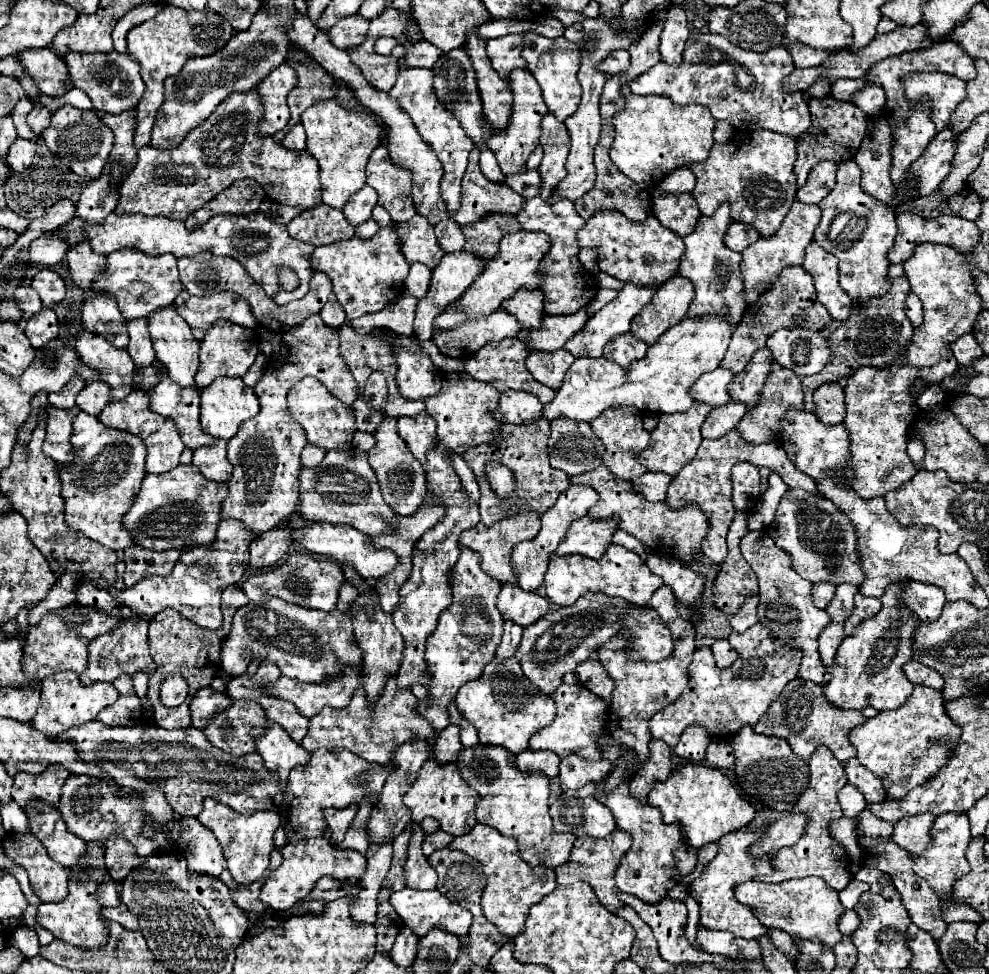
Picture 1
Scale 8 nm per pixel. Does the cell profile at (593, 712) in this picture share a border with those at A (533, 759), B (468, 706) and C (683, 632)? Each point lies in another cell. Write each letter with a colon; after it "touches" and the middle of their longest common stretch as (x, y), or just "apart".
A: touches (546, 750)
B: touches (548, 724)
C: touches (607, 711)

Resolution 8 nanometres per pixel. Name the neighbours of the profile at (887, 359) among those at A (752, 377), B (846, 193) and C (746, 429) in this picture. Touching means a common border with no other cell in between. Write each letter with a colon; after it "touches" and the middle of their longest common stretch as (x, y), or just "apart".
A: apart
B: touches (874, 296)
C: touches (803, 393)

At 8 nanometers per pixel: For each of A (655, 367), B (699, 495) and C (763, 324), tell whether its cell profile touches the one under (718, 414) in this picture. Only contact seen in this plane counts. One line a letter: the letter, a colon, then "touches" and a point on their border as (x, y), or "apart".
A: apart
B: touches (719, 436)
C: apart

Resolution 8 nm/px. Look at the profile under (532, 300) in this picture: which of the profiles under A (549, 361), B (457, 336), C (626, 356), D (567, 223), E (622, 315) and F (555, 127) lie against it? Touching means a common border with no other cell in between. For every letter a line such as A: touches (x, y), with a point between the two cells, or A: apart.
A: apart
B: touches (512, 315)
C: apart
D: touches (543, 300)
E: apart
F: apart

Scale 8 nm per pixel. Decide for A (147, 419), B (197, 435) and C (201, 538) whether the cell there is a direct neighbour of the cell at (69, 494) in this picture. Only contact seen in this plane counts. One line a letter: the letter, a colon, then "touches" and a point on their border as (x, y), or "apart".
A: touches (132, 433)
B: apart
C: touches (130, 507)

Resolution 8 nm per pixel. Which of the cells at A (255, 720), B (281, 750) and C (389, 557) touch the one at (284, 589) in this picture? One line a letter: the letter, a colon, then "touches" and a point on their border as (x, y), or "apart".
A: apart
B: apart
C: touches (325, 558)

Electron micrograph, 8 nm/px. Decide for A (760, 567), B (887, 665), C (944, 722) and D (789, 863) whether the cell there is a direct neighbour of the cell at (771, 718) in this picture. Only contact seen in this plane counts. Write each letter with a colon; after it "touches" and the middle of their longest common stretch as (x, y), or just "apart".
A: touches (809, 679)
B: touches (835, 705)
C: touches (850, 740)
D: touches (828, 749)

